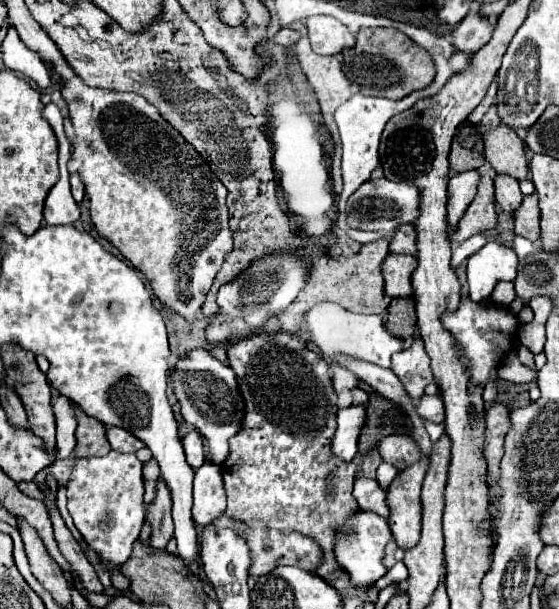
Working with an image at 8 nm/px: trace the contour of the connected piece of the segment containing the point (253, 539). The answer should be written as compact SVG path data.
M223 514L217 520L213 520L213 524L215 526L225 526L225 528L235 528L241 536L247 538L249 548L251 548L251 558L253 558L253 564L251 564L251 570L249 570L251 576L263 576L267 572L271 572L275 566L297 566L297 568L313 572L323 560L323 552L317 546L317 542L307 538L307 536L303 536L303 534L279 534L279 532L271 532L271 530L269 532L253 530L253 528L249 528L243 522L229 518L227 514Z

